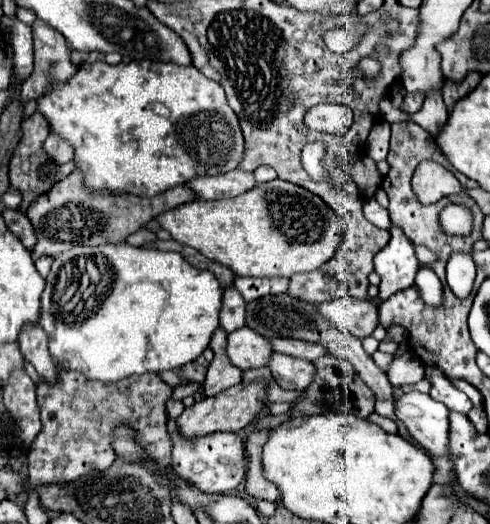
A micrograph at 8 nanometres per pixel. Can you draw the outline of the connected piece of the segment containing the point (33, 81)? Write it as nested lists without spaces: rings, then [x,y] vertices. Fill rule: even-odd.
[[[42,20],[32,24],[34,32],[34,72],[24,80],[20,100],[26,104],[28,100],[38,98],[52,86],[54,80],[64,82],[76,72],[76,66],[68,58],[68,42]]]

